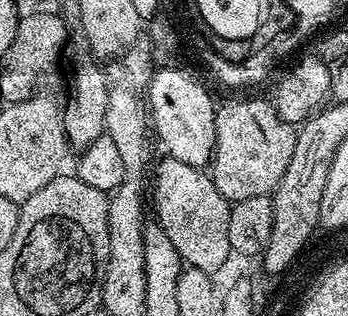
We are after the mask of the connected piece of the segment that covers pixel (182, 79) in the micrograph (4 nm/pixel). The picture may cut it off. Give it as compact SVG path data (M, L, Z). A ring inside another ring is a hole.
M172 65L165 66L157 70L148 83L146 111L150 116L150 127L171 158L204 169L211 164L212 156L216 154L217 104L212 103L211 93L194 76L176 69Z

